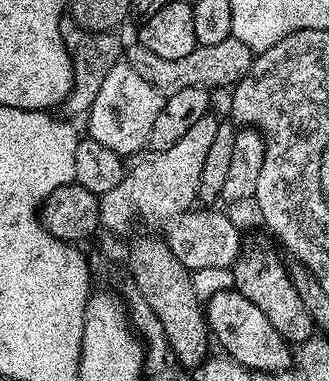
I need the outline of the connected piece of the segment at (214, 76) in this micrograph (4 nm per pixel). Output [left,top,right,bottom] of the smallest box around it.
[123,36,255,96]

